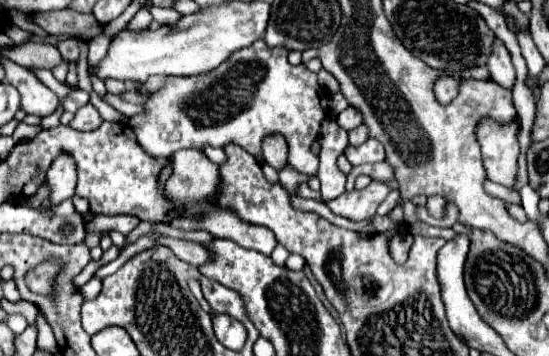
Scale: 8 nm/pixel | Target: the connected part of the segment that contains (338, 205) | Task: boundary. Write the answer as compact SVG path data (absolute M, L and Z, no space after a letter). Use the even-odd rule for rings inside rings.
M372 180L364 190L352 190L352 192L344 192L342 196L328 200L326 206L336 212L342 214L350 220L366 220L370 216L376 214L378 204L390 194L390 184L382 182L382 180ZM380 184L384 184L386 190L380 190Z

